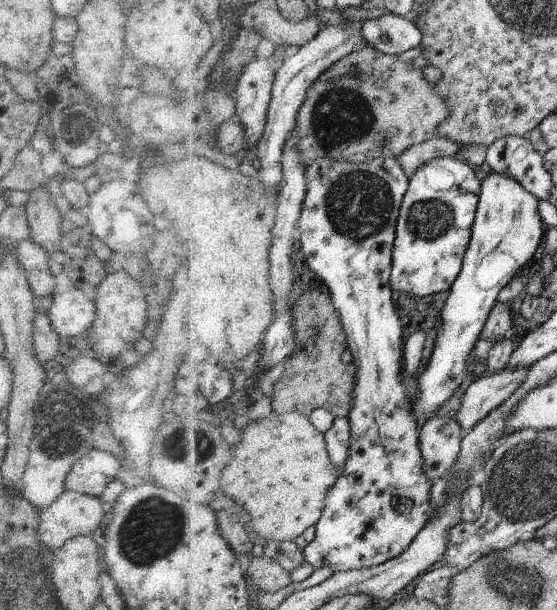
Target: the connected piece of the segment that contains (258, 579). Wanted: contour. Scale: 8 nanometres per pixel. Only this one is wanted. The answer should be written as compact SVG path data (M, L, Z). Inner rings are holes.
M256 558L247 570L247 576L262 591L274 593L292 584L292 574L274 558Z

